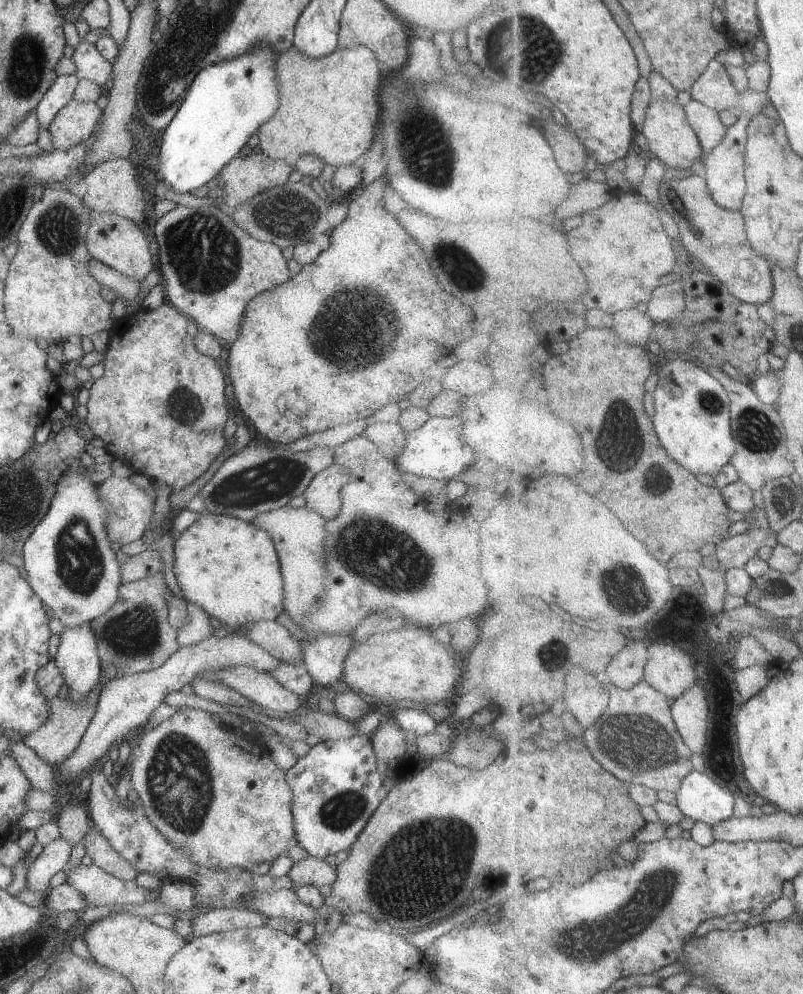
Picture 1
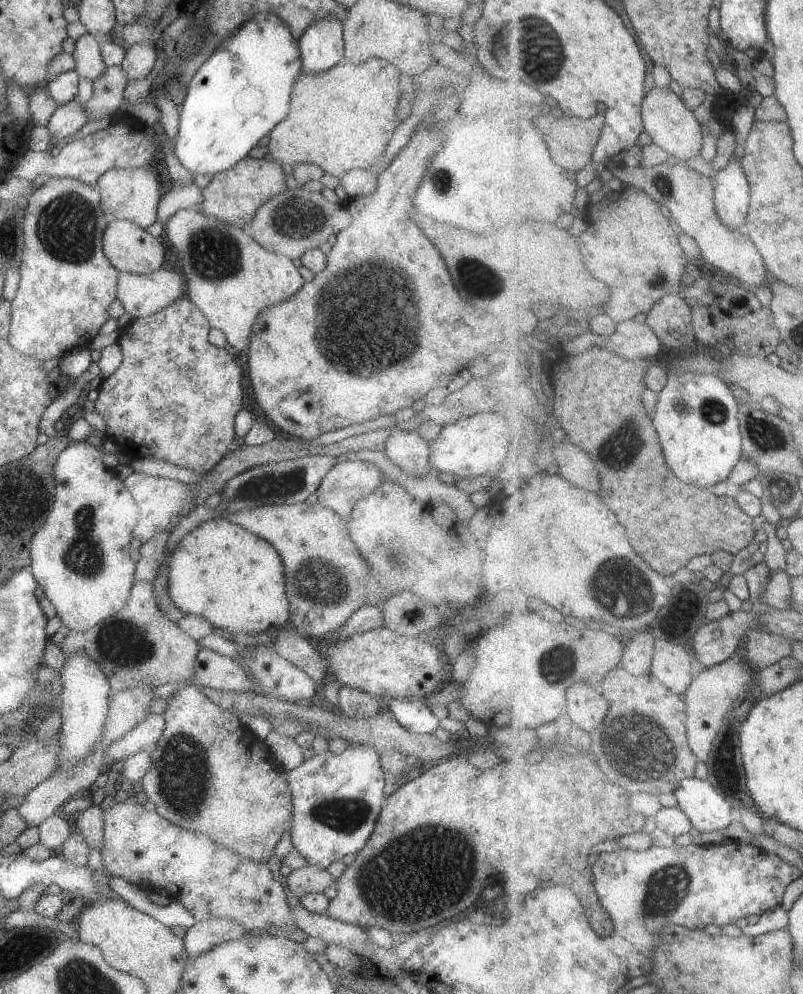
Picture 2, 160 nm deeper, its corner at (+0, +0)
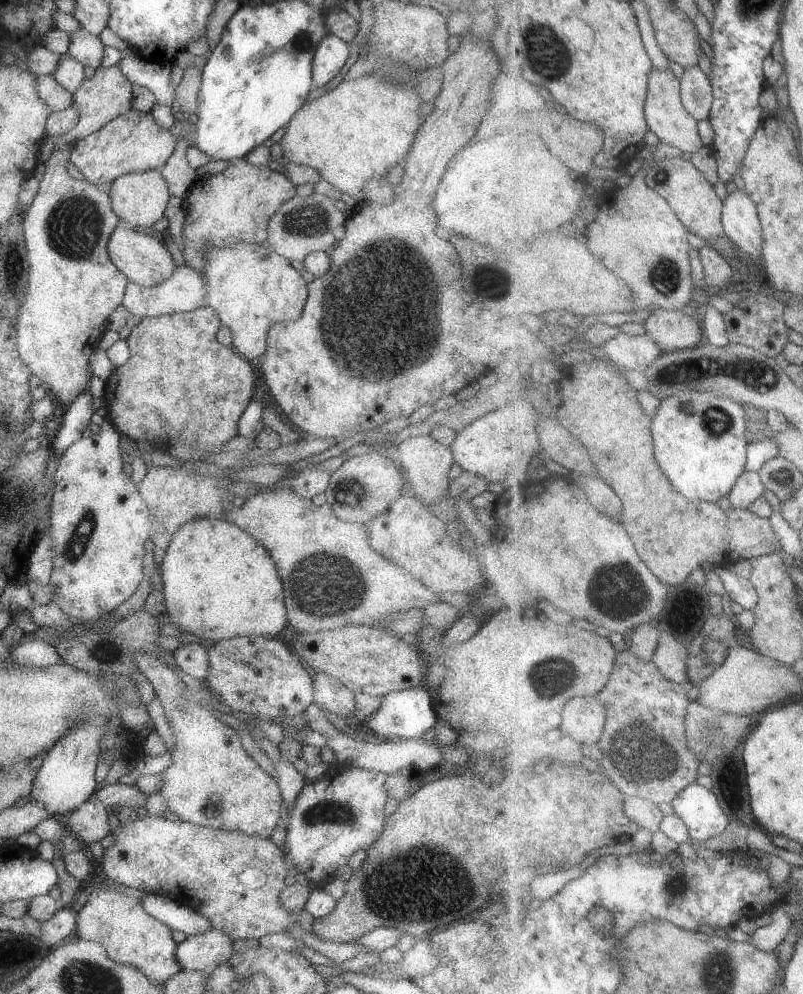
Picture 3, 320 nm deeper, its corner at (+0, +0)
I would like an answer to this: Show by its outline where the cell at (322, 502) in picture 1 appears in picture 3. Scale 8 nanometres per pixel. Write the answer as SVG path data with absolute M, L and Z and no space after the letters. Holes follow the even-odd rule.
M371 448L369 453L348 458L330 472L327 488L323 492L325 503L340 520L364 525L373 516L385 512L397 496L404 494L401 488L403 477L395 459L375 453Z

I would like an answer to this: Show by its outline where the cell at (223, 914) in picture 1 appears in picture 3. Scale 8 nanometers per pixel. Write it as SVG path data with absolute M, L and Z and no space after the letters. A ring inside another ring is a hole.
M207 928L202 934L187 935L175 948L175 959L181 969L209 972L234 952L229 934Z

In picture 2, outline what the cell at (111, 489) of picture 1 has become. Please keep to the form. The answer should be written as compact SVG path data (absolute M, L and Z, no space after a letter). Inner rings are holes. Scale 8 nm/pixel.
M133 472L121 480L121 484L129 490L129 494L137 506L137 522L131 532L141 543L152 538L153 534L169 533L179 518L187 516L191 510L197 507L197 504L193 502L194 494L189 485L175 480Z

